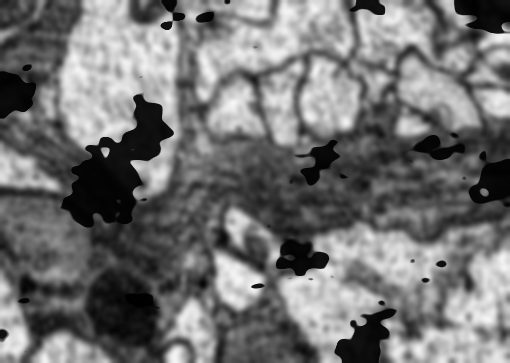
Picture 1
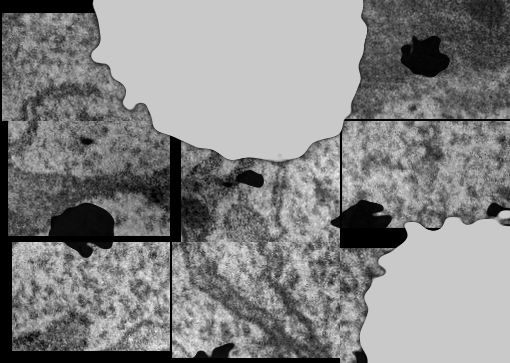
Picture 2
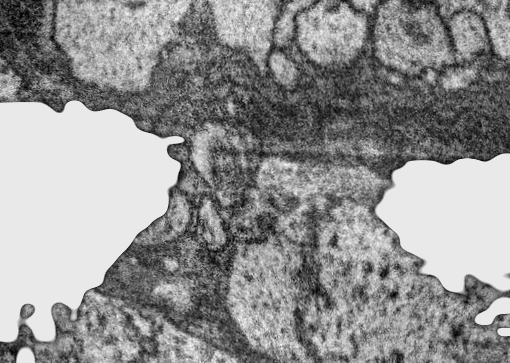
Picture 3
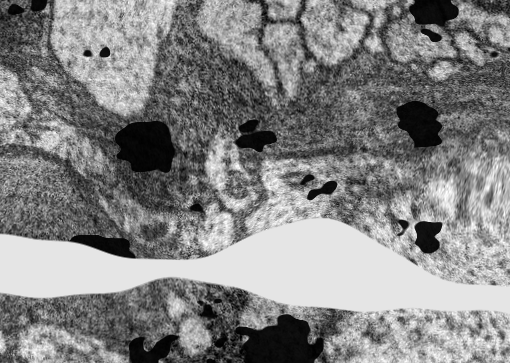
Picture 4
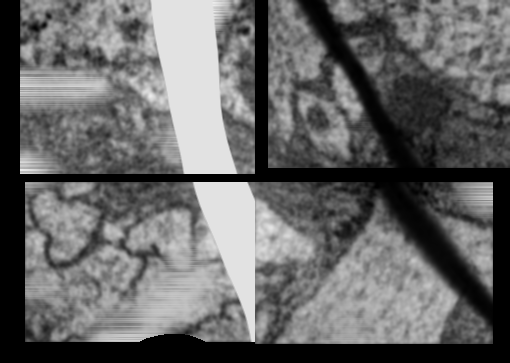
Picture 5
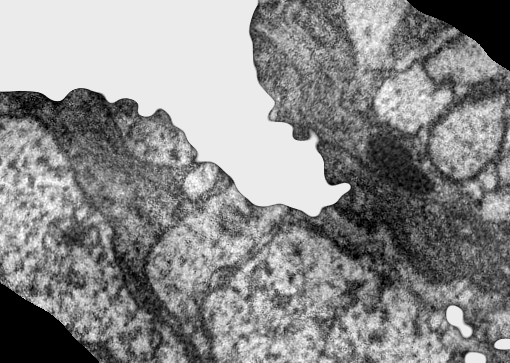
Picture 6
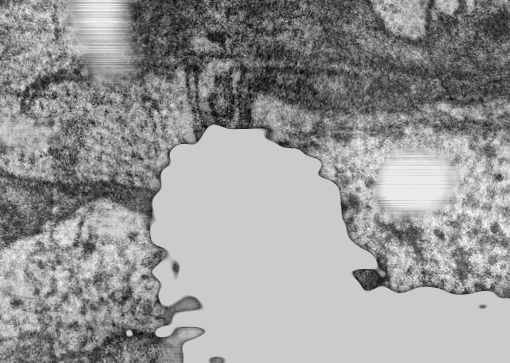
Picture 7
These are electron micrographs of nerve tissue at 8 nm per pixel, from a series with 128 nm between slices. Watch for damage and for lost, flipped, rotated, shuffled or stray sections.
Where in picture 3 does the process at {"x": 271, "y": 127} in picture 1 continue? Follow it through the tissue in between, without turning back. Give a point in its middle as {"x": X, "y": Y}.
{"x": 285, "y": 71}

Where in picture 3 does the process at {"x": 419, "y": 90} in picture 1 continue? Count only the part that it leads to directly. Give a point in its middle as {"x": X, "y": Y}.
{"x": 407, "y": 36}

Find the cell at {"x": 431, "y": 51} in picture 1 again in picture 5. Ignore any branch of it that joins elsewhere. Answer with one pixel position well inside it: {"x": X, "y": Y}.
{"x": 53, "y": 302}

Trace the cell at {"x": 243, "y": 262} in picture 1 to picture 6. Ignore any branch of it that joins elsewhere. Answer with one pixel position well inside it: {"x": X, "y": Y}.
{"x": 196, "y": 184}

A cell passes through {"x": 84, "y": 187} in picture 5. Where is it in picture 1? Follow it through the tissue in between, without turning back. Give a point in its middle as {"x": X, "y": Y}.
{"x": 407, "y": 127}

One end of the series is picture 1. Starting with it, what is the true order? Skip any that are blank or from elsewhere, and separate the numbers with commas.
1, 5, 4, 3, 6, 7, 2

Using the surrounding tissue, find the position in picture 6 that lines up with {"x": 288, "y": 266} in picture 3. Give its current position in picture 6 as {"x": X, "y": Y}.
{"x": 233, "y": 267}

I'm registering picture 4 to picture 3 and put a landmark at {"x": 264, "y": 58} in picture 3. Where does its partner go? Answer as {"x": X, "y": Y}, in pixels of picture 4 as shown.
{"x": 258, "y": 27}

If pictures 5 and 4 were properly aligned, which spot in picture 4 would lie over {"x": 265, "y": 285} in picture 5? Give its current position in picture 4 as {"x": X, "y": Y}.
{"x": 221, "y": 9}

